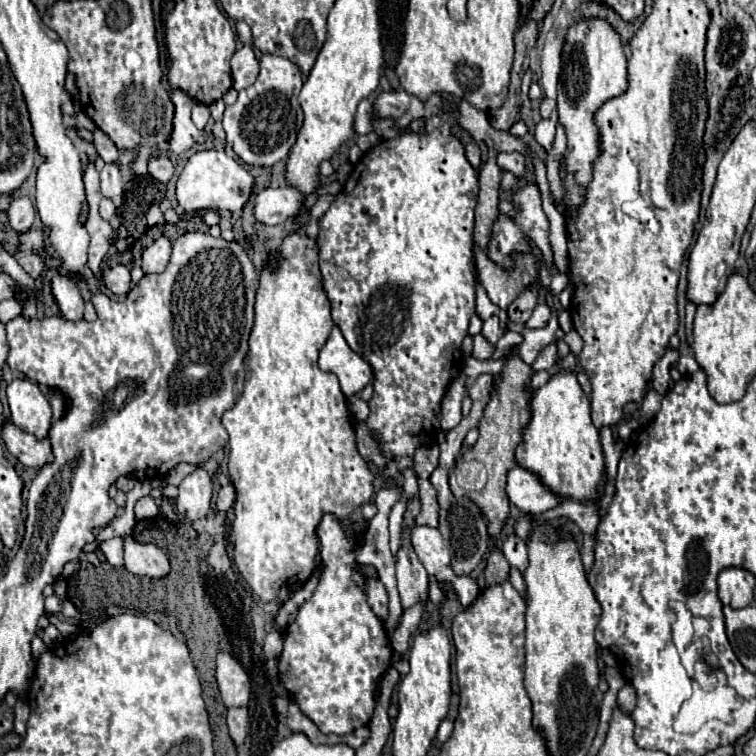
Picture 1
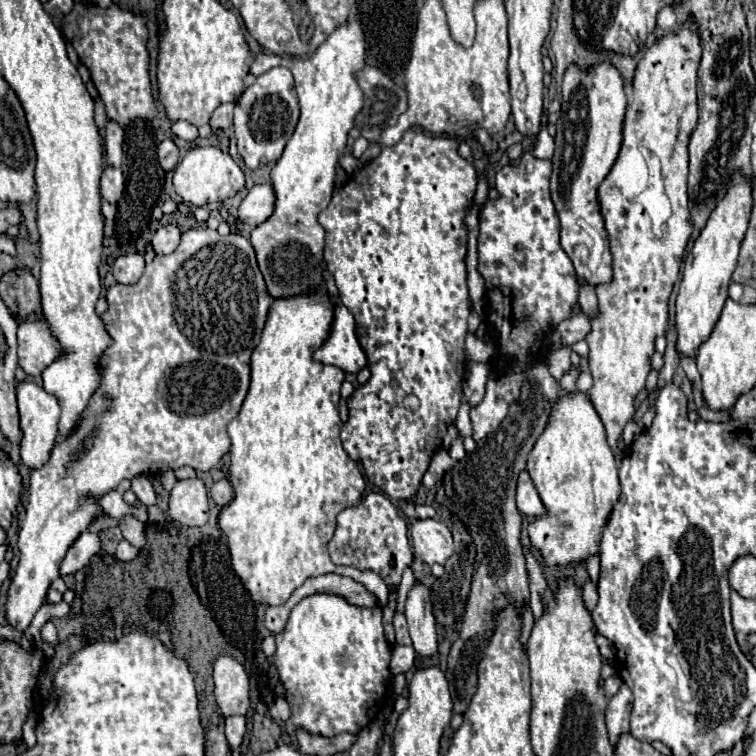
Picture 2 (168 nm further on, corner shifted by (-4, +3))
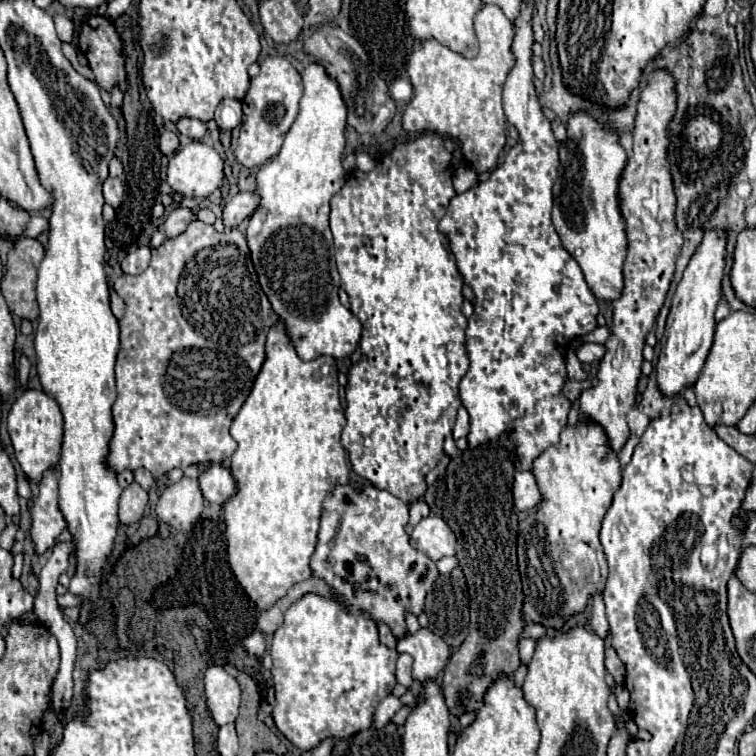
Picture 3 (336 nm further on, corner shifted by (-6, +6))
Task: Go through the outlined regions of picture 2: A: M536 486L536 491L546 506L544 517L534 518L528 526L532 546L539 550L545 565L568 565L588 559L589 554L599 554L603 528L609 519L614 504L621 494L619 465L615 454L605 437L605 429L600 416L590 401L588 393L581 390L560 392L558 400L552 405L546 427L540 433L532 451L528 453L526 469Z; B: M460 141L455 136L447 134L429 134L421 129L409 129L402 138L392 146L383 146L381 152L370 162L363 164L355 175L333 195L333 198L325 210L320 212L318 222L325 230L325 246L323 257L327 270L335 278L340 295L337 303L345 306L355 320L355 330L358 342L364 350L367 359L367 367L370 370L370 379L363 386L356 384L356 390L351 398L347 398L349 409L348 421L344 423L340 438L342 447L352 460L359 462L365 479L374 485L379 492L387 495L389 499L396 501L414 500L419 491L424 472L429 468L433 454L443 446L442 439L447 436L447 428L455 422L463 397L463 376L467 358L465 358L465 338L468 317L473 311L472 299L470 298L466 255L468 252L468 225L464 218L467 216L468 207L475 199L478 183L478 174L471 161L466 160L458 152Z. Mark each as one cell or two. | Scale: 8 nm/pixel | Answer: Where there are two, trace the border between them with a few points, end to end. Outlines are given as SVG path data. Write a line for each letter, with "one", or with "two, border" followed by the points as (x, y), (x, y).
A: one
B: one

